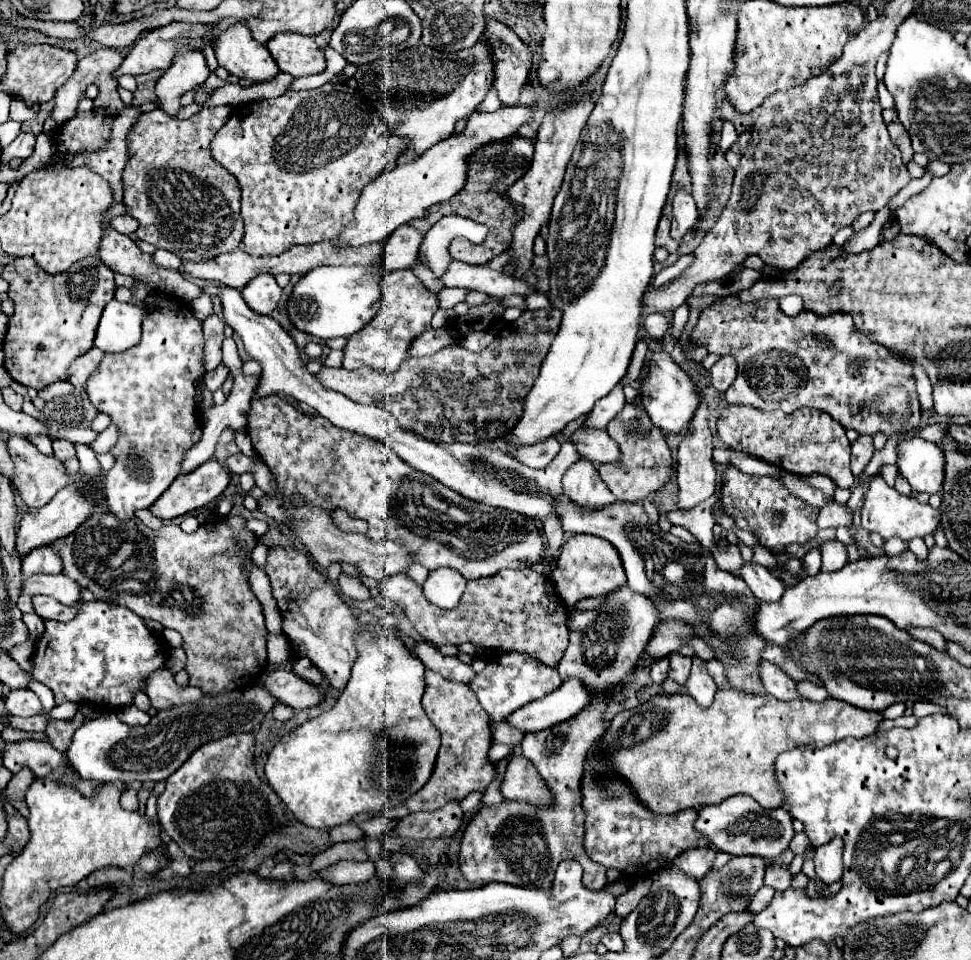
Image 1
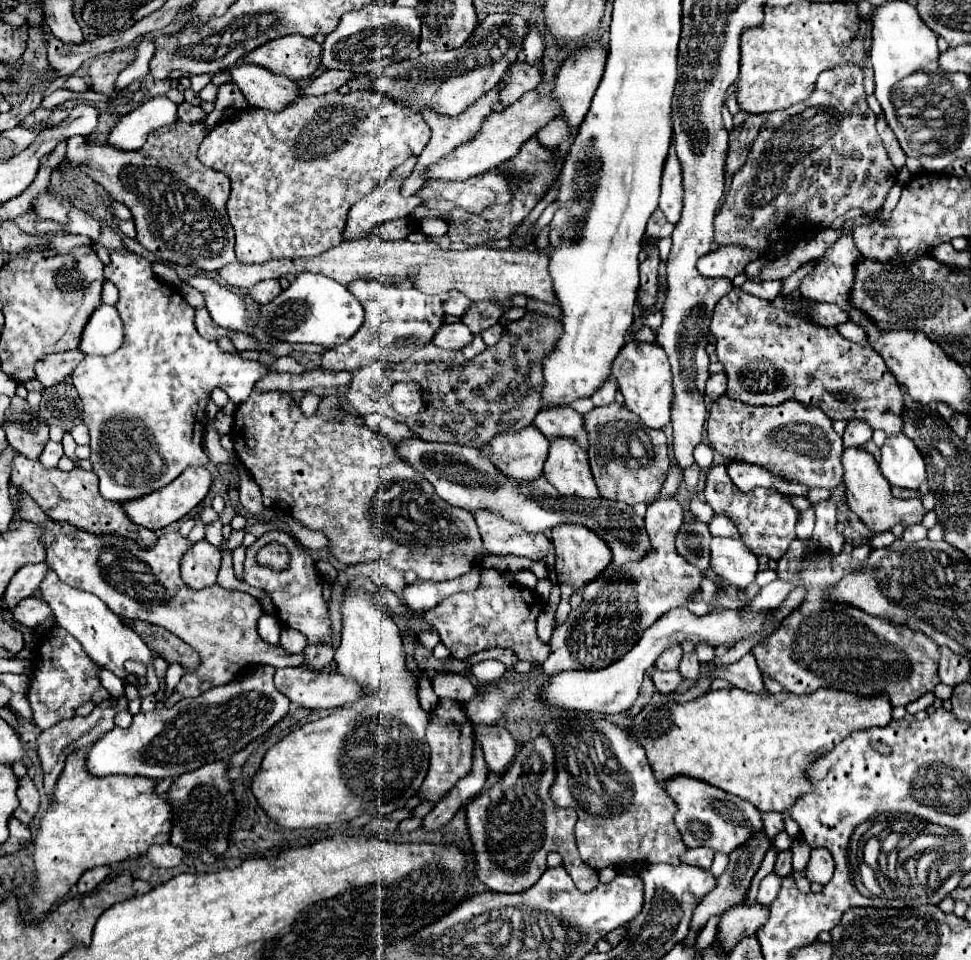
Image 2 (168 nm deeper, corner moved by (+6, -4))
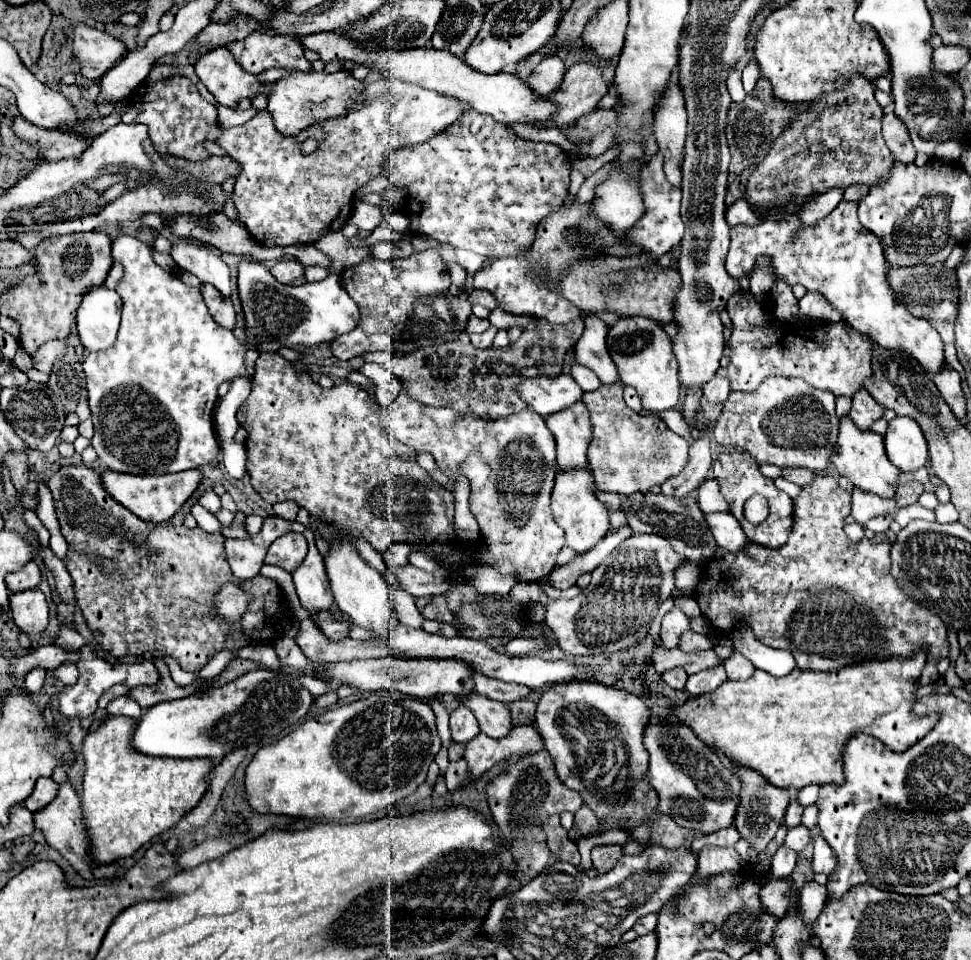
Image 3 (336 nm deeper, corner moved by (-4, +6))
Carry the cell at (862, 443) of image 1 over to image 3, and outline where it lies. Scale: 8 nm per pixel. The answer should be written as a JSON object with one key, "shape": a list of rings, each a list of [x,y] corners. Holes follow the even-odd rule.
{"shape":[[[861,389],[859,393],[855,393],[853,397],[853,407],[851,407],[851,421],[859,427],[859,429],[869,429],[873,425],[873,421],[883,417],[883,407],[869,395],[869,391]]]}

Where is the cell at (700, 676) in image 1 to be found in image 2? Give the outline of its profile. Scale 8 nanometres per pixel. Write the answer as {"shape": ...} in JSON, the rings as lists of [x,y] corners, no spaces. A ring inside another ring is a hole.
{"shape":[[[685,653],[681,663],[679,663],[679,671],[685,679],[699,679],[699,659],[697,653]]]}

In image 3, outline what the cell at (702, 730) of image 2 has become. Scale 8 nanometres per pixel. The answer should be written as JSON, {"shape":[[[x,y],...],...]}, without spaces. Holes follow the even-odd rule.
{"shape":[[[917,653],[907,661],[891,659],[885,663],[871,661],[867,665],[855,665],[855,669],[839,669],[835,673],[803,673],[793,669],[785,677],[773,677],[763,669],[747,681],[725,681],[713,693],[687,699],[683,703],[669,703],[679,721],[687,725],[697,739],[705,745],[719,749],[731,763],[757,771],[765,781],[779,789],[801,791],[807,785],[843,783],[843,747],[847,739],[857,733],[869,733],[879,741],[887,743],[893,751],[907,751],[921,741],[935,725],[935,717],[915,717],[911,707],[915,703],[915,681],[925,665],[925,653]]]}

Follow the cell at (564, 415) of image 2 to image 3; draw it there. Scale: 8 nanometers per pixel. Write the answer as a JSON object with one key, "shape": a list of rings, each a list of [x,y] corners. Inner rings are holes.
{"shape":[[[559,375],[553,379],[537,377],[519,385],[519,395],[535,409],[541,417],[569,409],[583,399],[583,389],[575,383],[571,375]]]}

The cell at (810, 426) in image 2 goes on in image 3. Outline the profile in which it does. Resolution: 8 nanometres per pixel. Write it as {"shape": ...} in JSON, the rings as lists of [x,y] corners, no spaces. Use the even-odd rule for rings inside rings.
{"shape":[[[769,377],[755,391],[733,391],[723,403],[715,423],[715,439],[723,447],[747,451],[757,465],[771,463],[777,467],[805,467],[825,473],[831,465],[831,453],[839,433],[835,415],[835,397],[811,389],[801,379]]]}

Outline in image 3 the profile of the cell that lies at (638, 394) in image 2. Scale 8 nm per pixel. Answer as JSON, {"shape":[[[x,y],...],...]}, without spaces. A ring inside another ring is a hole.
{"shape":[[[647,317],[619,319],[619,323],[609,329],[607,347],[611,359],[619,369],[619,379],[623,381],[623,385],[631,385],[637,389],[647,411],[663,413],[677,407],[681,393],[681,385],[677,379],[677,361],[671,349],[671,339],[657,321]]]}

